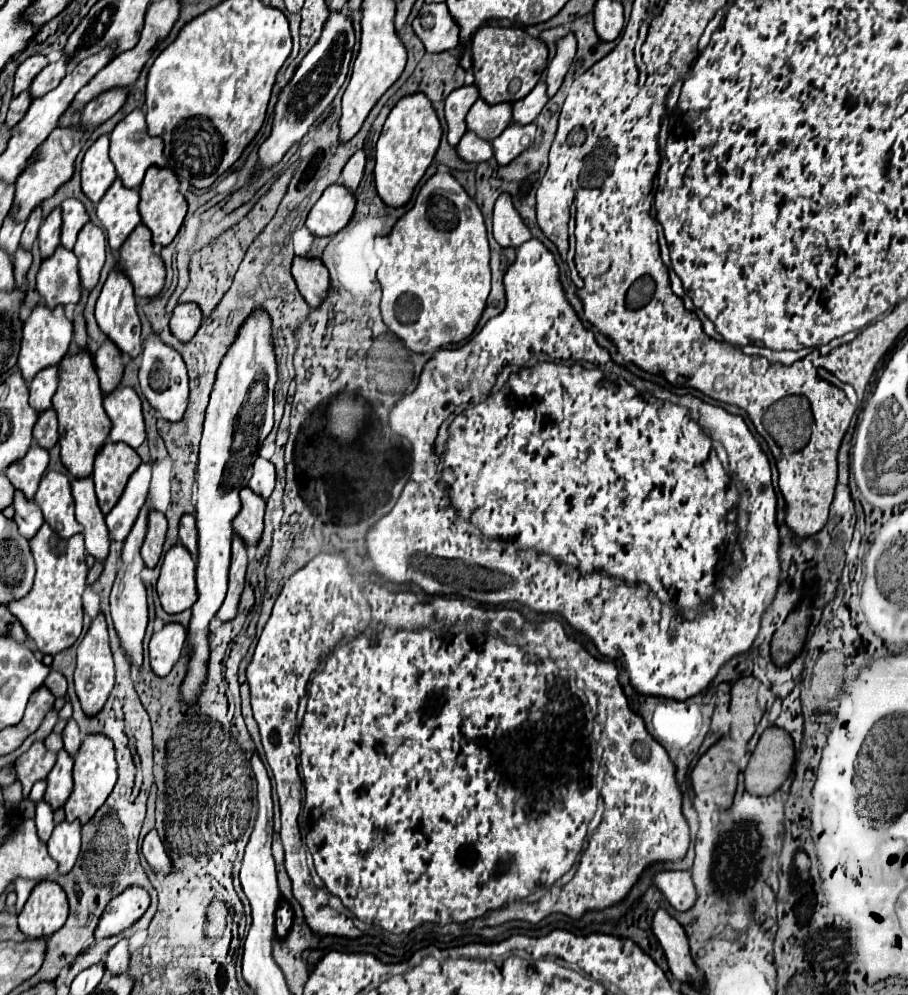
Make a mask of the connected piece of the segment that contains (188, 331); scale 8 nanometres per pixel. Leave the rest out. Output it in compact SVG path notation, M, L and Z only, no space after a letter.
M196 302L178 304L176 310L172 312L172 318L170 318L172 334L174 334L180 342L192 340L194 334L196 334L196 330L200 328L202 318L204 318L204 316L200 314L200 306L196 306Z

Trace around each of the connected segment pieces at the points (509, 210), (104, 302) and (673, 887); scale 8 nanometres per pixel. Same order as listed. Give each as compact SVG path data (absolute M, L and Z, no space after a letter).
M508 194L498 196L494 204L494 238L500 246L512 248L518 248L522 242L532 238L524 220L520 218L520 214L516 214L516 208Z
M114 268L106 282L104 282L104 288L100 292L100 298L96 302L96 320L98 320L98 326L100 330L112 340L116 342L116 346L130 354L132 358L136 358L140 354L140 346L142 346L142 338L140 338L140 318L138 318L138 312L136 312L136 296L134 296L134 290L132 290L132 282L130 278L124 274L124 270L120 268Z
M660 870L652 876L652 882L676 910L688 910L696 900L696 890L686 870Z

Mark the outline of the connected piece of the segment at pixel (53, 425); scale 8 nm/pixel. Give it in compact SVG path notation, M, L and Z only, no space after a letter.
M52 408L38 414L38 422L34 426L34 440L46 450L50 450L58 442L58 418Z

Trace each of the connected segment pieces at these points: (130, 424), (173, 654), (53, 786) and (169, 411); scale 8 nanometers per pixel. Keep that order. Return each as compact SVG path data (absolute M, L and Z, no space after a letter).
M116 386L110 394L104 396L104 408L110 416L112 442L126 442L132 448L138 448L144 438L144 418L142 418L142 404L134 388L130 386Z
M168 622L150 640L150 664L158 676L166 676L178 660L186 640L186 628L180 622Z
M64 748L58 752L56 766L48 774L48 788L44 800L50 802L50 806L56 810L66 802L66 798L72 792L72 766L74 766L74 756L68 754Z
M152 336L142 352L142 364L140 364L140 388L144 396L148 398L150 406L160 412L164 420L178 422L184 416L184 410L188 406L188 368L184 366L180 354L164 344L158 336Z

